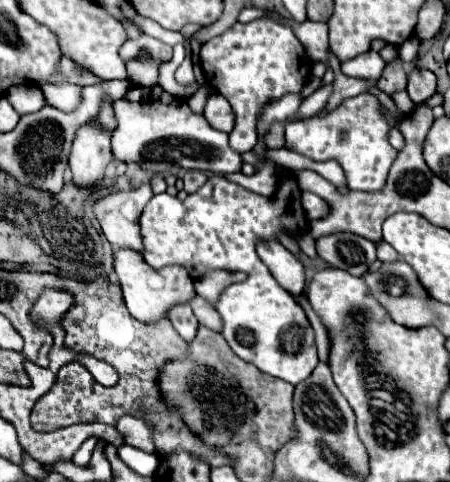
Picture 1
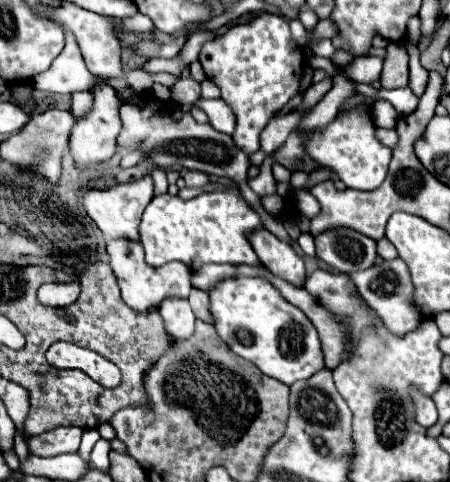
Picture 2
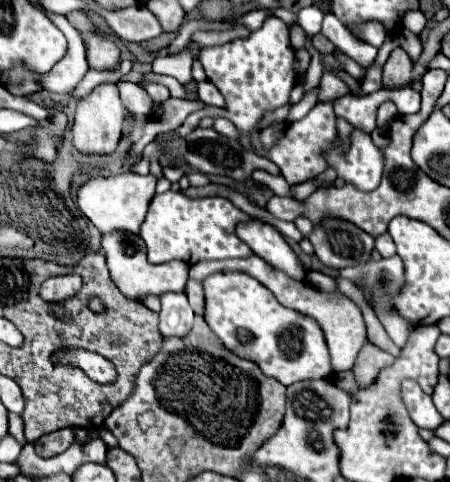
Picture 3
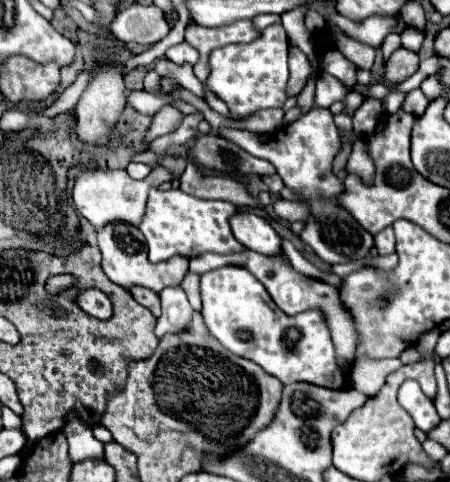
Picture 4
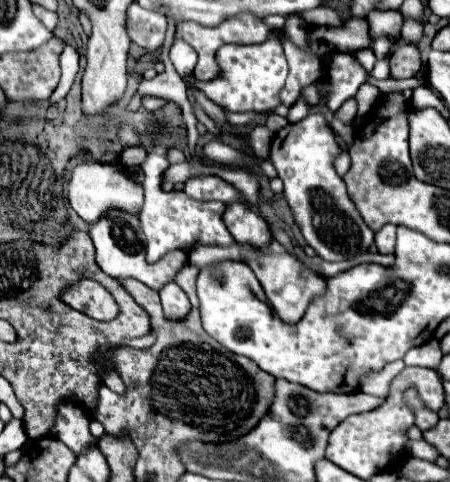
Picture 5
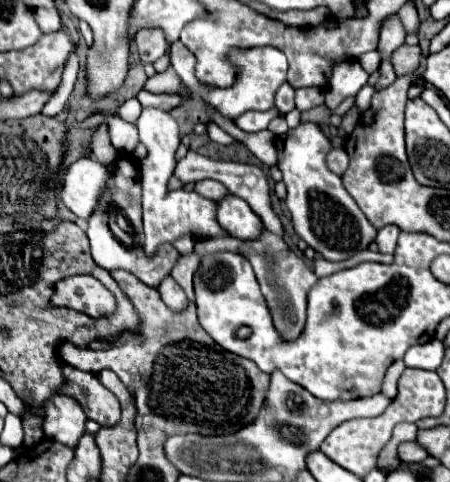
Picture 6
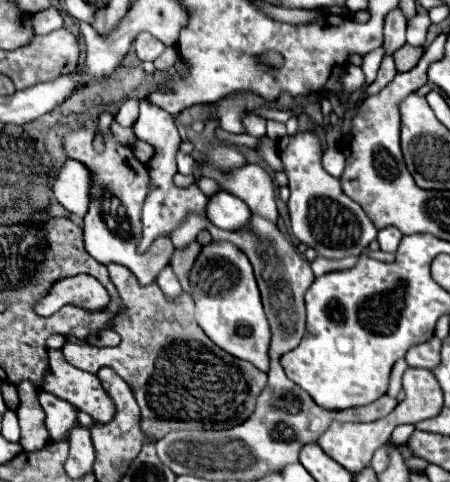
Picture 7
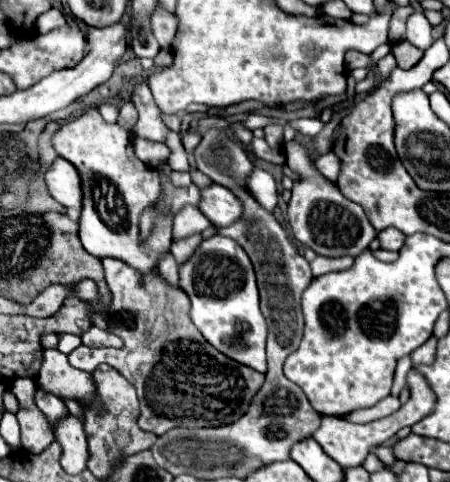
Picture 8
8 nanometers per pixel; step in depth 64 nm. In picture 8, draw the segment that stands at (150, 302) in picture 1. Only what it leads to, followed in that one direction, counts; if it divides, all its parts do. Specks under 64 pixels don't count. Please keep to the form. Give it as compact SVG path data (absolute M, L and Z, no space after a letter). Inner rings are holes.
M96 108L88 110L76 120L68 120L54 134L52 144L56 152L72 162L82 176L84 210L80 216L82 246L96 258L116 258L130 264L142 276L158 270L160 256L170 252L172 244L172 218L162 216L152 230L152 236L142 242L138 220L146 206L160 196L158 172L136 158L132 148L132 132L118 124L106 124Z

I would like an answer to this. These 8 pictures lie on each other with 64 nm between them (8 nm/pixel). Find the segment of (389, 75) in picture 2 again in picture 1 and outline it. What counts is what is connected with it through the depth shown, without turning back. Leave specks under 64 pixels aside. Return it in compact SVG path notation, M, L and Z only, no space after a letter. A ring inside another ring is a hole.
M392 60L388 66L386 66L386 70L384 70L384 74L380 76L380 80L376 82L376 88L380 90L380 92L384 92L384 94L396 94L396 92L400 92L400 90L406 90L406 80L408 80L408 76L406 76L406 72L404 72L404 68L402 68L402 62L400 60Z

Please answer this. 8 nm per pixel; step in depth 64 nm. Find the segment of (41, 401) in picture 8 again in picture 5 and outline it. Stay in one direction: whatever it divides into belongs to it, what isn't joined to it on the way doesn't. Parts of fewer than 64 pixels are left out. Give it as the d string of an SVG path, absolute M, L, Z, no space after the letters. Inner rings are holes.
M64 402L58 408L52 434L60 438L76 456L80 456L80 452L86 452L88 448L96 446L96 438L90 434L88 424L90 420L84 416L80 408Z

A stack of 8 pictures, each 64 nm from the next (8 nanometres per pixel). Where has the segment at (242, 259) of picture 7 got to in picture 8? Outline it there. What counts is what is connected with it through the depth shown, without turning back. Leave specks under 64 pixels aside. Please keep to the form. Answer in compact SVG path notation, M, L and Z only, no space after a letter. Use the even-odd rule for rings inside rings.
M212 236L180 268L180 288L190 296L192 322L216 350L258 372L266 372L266 320L260 312L254 270L252 266L242 270L242 266L226 264L250 264L250 258L234 240Z

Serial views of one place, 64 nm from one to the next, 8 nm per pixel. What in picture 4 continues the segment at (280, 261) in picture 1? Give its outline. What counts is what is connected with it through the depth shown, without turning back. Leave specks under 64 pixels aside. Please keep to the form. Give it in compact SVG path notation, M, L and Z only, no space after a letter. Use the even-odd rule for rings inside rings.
M238 210L230 218L230 226L232 226L236 240L240 244L244 244L248 250L260 252L264 256L276 256L278 254L280 258L284 258L288 262L288 256L282 250L282 238L266 220L254 216L254 214L244 214Z

